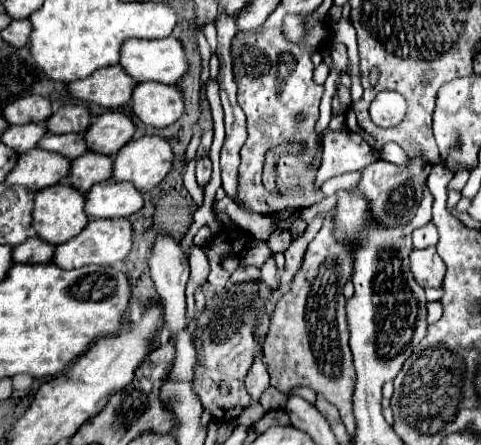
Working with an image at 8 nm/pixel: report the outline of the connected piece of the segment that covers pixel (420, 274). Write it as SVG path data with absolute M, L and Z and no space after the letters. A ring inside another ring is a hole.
M428 246L424 250L416 250L410 254L410 268L414 272L416 282L422 288L440 288L444 280L446 266L442 264L442 258L438 256L434 246Z

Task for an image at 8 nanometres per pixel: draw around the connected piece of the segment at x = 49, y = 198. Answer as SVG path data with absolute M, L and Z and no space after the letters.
M60 182L60 184L54 184L54 186L40 190L36 194L36 204L34 204L34 230L36 230L36 234L52 246L58 246L66 240L72 240L90 222L84 206L86 206L86 196L78 188L70 186L68 182Z

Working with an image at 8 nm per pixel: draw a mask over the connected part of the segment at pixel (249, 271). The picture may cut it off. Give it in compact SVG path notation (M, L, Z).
M238 266L234 274L230 276L232 284L244 284L244 282L258 282L260 280L260 270L254 266Z

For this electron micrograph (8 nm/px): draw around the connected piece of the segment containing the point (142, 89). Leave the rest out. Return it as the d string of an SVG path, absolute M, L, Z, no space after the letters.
M142 82L132 94L132 112L148 126L166 128L184 114L184 94L176 86Z

